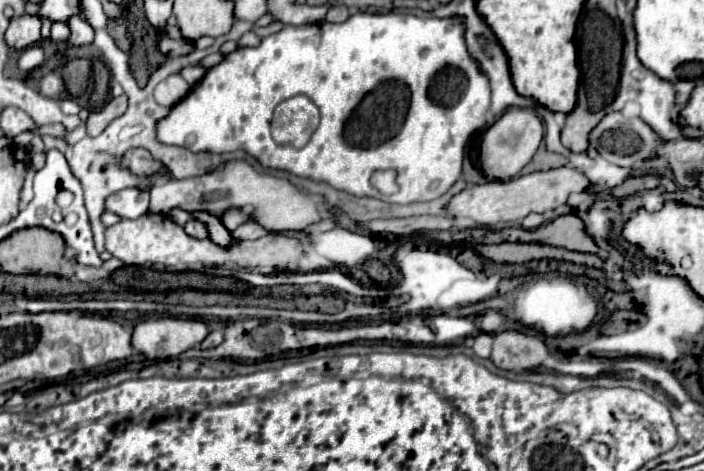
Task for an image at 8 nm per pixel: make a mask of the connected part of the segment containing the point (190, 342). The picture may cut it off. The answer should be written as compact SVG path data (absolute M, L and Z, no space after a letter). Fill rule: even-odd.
M154 314L141 321L134 329L132 345L148 359L176 357L202 343L210 333L201 319Z

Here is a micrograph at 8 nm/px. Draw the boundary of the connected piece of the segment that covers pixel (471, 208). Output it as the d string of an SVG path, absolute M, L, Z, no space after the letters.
M560 167L550 171L528 173L510 181L490 181L484 185L468 185L462 193L452 197L448 205L448 213L454 217L474 219L478 225L498 225L500 221L520 221L528 213L546 213L554 211L560 205L568 203L570 193L580 193L592 187L592 181L576 167Z

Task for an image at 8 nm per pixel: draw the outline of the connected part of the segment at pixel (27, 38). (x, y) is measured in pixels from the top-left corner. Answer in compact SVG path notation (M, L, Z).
M22 15L10 21L10 27L6 31L6 41L12 49L26 49L40 41L40 17L34 15Z

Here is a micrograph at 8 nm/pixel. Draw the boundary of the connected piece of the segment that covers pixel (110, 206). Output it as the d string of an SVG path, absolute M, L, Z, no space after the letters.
M124 189L108 197L106 209L124 219L138 219L144 213L148 213L148 203L150 203L148 193L138 193L138 189Z

